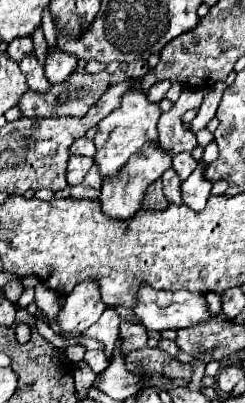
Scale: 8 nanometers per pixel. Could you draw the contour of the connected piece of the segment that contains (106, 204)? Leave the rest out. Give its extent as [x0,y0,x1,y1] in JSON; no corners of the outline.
[99,141,171,219]

